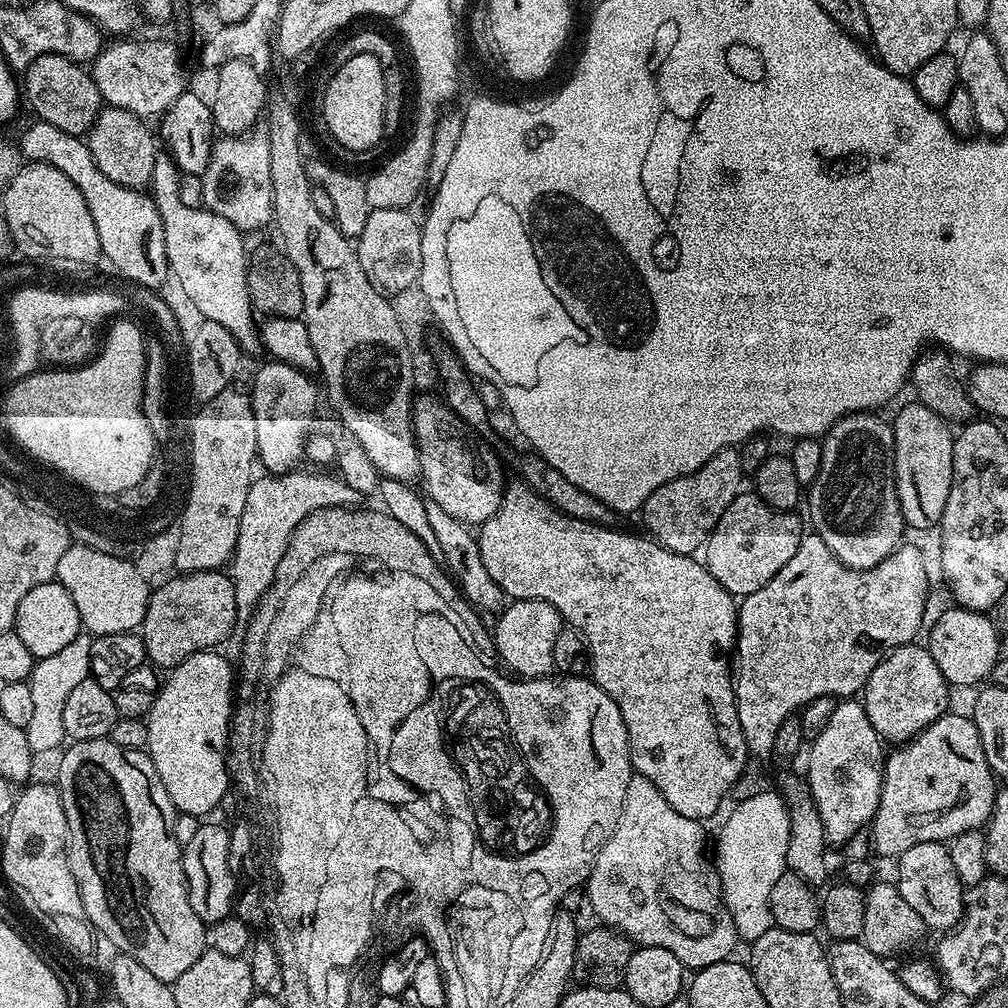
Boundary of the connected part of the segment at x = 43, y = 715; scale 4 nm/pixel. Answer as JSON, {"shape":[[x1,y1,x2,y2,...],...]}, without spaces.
{"shape":[[77,638,58,654,42,659,32,667,28,681,33,695,33,717,27,723,25,732,30,748,35,755,40,756,57,747,58,750,65,743,66,734,62,715,66,708,66,699,75,686,78,686,78,682,89,679,91,675,89,670,90,644,89,639]]}

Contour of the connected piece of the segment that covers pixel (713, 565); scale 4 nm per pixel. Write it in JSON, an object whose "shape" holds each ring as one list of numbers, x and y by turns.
{"shape":[[744,490,740,495,726,506,726,514,718,518,718,526,714,526,712,533,708,535,708,542,702,549,702,563,710,574,721,584,733,598,743,598,754,594,754,590,762,590,790,558,794,558,802,538,806,535,806,528,800,525,800,520,796,517,795,511,779,512,770,507,762,498,756,495,755,491]]}

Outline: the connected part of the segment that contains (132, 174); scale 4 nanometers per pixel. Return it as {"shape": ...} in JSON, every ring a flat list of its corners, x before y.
{"shape":[[101,107,98,118,86,133,86,143,98,170,102,170,102,174,110,178,110,182,118,182,122,186,137,190,149,187,158,153,158,140,153,129,151,132,144,124,147,123,130,110]]}

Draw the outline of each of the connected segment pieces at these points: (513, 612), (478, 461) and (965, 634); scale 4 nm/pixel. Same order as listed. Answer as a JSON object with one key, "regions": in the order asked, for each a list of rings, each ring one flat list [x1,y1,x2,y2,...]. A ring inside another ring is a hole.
{"regions":[[[512,600,499,613,494,639,499,663,504,663,509,673,520,678,547,676,554,668,554,642,562,627,562,617,550,602,541,600]],[[432,396,421,400,419,397,412,406,412,419,420,455,420,476,427,498,438,502,438,506,462,524,485,524,498,510,506,487,505,465,493,445,481,442,476,433,449,410,443,399,437,397,436,400]],[[951,606,927,629,926,647,938,662,938,670,948,679,949,685,968,688,987,681,992,674,994,662,1000,659,1002,636,996,631,993,617,982,612,971,612,968,608],[979,680,984,680,980,681]]]}

